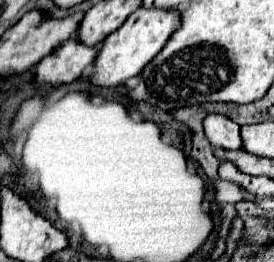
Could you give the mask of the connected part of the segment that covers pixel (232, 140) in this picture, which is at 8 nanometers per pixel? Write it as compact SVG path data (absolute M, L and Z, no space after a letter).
M207 115L203 121L205 135L211 141L213 147L223 147L223 149L241 149L241 135L239 135L239 125L225 115Z

